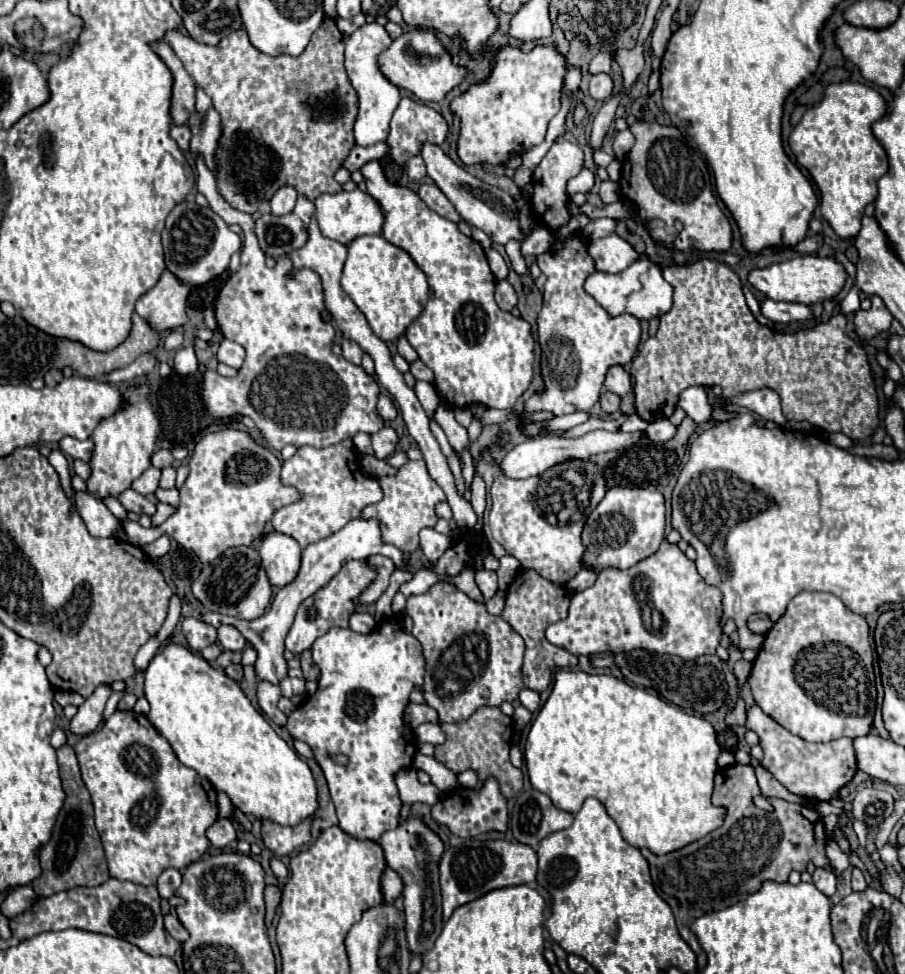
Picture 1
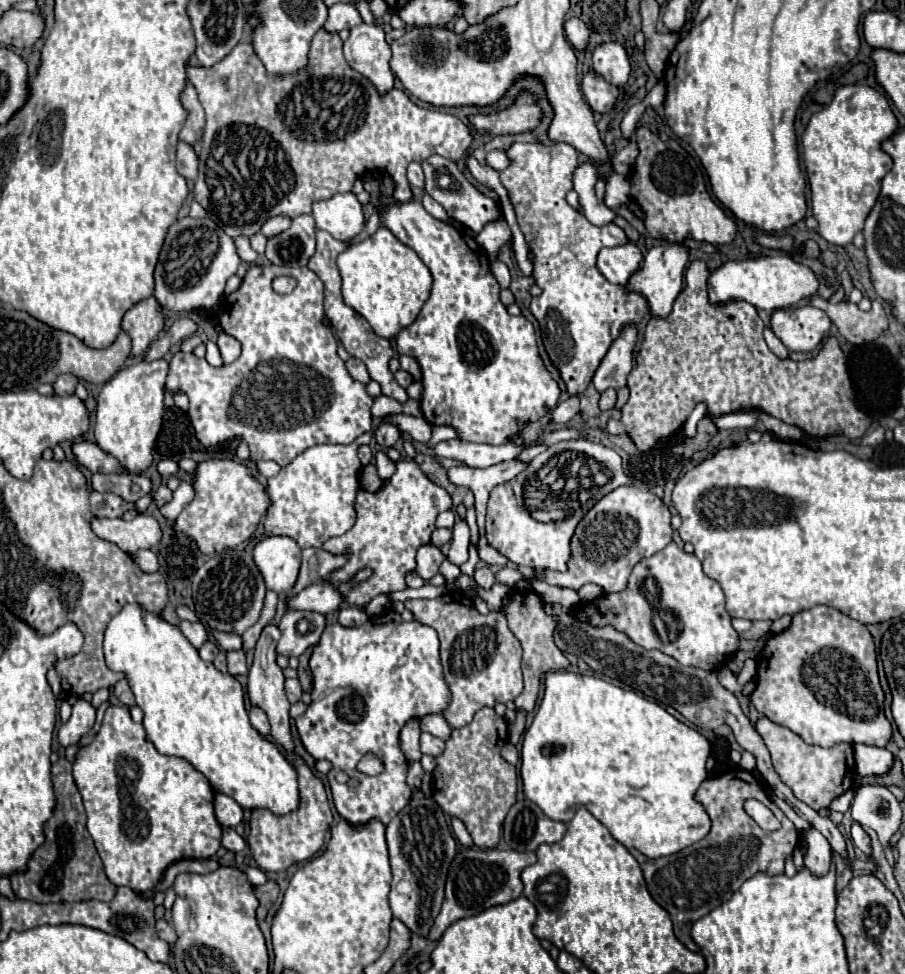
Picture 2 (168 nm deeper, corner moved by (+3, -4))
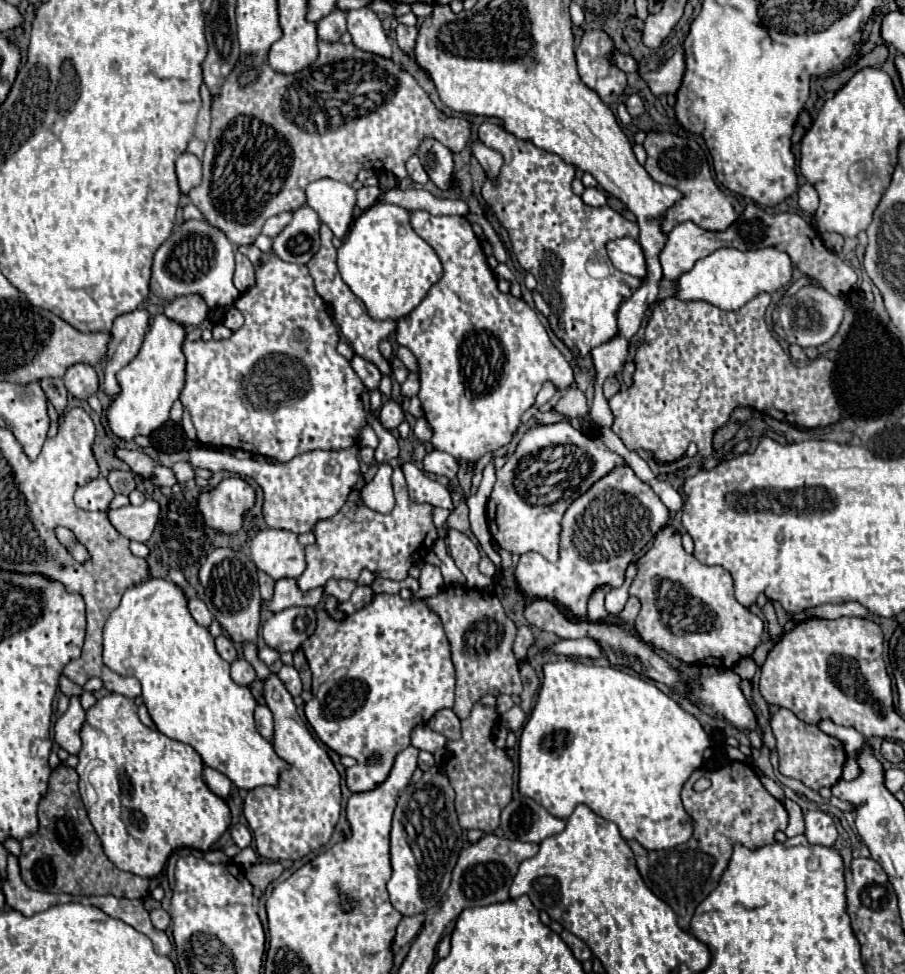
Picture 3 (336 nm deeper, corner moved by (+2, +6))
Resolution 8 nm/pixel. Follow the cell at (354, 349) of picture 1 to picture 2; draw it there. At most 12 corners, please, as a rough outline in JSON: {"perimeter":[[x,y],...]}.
{"perimeter":[[357,358],[345,362],[349,374],[367,384],[369,372],[365,364]]}

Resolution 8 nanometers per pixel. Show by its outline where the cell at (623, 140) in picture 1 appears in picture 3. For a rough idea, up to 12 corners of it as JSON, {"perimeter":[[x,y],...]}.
{"perimeter":[[640,96],[626,100],[630,116],[638,117],[644,112]]}

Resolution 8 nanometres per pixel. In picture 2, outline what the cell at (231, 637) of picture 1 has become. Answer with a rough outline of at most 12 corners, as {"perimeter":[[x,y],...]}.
{"perimeter":[[227,650],[229,674],[247,674],[245,652]]}

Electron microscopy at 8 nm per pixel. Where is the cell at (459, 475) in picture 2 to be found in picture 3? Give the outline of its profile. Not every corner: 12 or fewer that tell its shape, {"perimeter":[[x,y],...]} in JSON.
{"perimeter":[[428,452],[422,464],[426,472],[456,478],[458,462],[450,454]]}

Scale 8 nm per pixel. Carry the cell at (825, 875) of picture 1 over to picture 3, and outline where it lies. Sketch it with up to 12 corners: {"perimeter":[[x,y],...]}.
{"perimeter":[[820,810],[806,814],[810,844],[832,846],[838,836],[834,820]]}

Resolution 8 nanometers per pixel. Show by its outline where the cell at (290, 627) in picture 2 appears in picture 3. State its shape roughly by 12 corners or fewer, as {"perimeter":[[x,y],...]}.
{"perimeter":[[290,608],[262,626],[268,648],[296,652],[314,632],[314,608]]}

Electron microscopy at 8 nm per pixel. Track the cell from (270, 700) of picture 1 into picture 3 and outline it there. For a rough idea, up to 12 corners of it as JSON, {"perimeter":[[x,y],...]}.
{"perimeter":[[268,706],[256,708],[262,738],[274,738],[274,718]]}

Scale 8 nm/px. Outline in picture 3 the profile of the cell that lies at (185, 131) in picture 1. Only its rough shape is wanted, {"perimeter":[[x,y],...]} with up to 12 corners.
{"perimeter":[[184,152],[176,160],[180,192],[202,182],[202,162]]}

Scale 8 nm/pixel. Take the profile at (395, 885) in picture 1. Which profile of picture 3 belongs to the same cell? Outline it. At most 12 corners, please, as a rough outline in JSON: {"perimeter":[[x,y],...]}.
{"perimeter":[[424,914],[402,918],[392,950],[400,950],[422,928]]}

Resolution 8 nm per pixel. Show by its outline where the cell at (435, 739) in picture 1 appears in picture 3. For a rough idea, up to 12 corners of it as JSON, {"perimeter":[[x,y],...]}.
{"perimeter":[[416,726],[410,744],[434,754],[446,746],[430,726]]}

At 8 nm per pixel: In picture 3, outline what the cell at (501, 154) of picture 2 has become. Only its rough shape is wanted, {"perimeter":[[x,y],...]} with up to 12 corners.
{"perimeter":[[472,140],[472,154],[488,178],[498,174],[504,162],[496,150]]}

